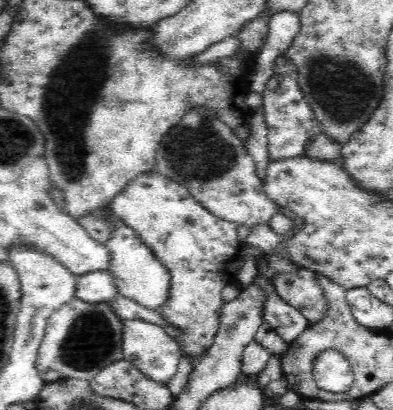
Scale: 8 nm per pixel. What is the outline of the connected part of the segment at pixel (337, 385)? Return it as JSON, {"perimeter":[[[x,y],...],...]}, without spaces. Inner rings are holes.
{"perimeter":[[[326,352],[317,363],[318,383],[326,390],[342,392],[351,385],[351,373],[348,366],[342,365],[341,354]]]}

